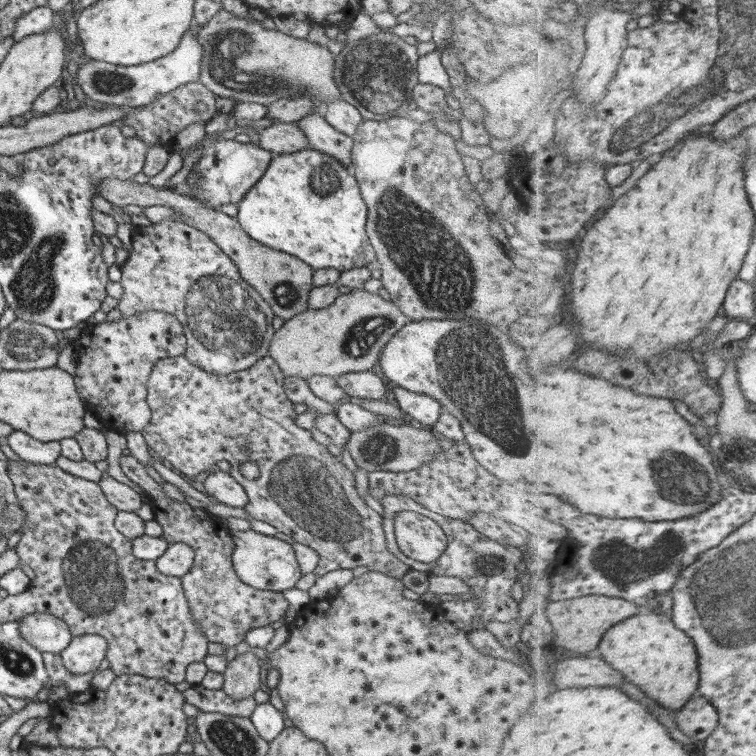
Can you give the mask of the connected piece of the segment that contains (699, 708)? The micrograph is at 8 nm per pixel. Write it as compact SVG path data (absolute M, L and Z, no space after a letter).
M698 694L677 712L677 722L693 741L706 741L719 726L719 711L711 700Z

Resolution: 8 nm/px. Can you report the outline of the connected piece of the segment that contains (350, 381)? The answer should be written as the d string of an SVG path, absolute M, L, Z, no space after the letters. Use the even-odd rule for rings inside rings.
M373 370L341 374L334 380L350 401L370 398L377 400L383 396L388 386L379 375L373 373Z

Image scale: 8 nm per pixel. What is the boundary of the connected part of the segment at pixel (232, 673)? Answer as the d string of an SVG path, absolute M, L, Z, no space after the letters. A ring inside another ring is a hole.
M252 652L235 656L222 672L221 690L233 700L252 696L259 688L259 658Z

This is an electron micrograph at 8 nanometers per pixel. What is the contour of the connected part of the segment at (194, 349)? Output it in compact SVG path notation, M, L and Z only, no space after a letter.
M173 219L137 226L131 232L131 251L119 266L122 294L115 309L121 312L121 317L143 311L161 311L173 315L181 323L186 338L185 352L182 355L207 373L224 375L245 370L267 355L268 344L274 333L271 327L271 318L274 316L272 310L239 276L235 264L209 236L205 236L205 232L199 232L197 228Z

